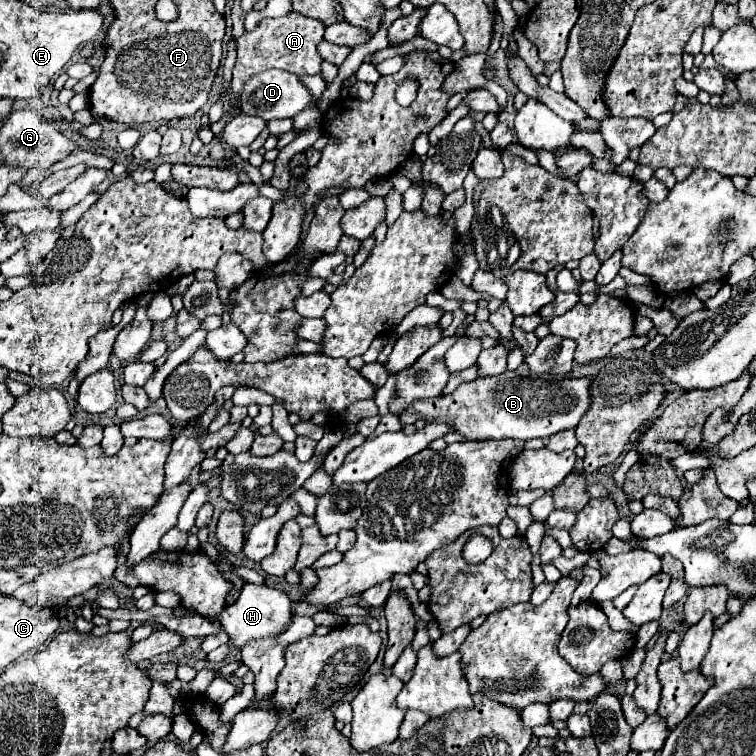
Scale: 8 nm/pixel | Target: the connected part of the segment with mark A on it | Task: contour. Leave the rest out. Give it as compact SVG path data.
M290 12L280 18L260 20L260 24L252 32L244 32L240 38L236 38L236 66L232 78L234 96L240 96L244 82L262 70L281 68L296 76L320 74L322 58L318 58L316 46L322 38L324 38L322 22L306 18L296 12Z

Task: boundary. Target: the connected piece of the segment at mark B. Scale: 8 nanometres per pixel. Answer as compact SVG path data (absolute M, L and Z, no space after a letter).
M504 372L500 376L476 378L474 382L460 384L454 394L438 396L432 400L418 400L410 404L402 414L402 424L414 424L416 420L426 422L450 422L456 426L456 432L468 436L470 440L500 440L500 438L518 438L518 440L532 440L532 438L548 438L556 432L576 428L580 418L588 412L590 402L590 384L592 378L566 378L566 380L544 380L538 376L520 376L516 372Z

